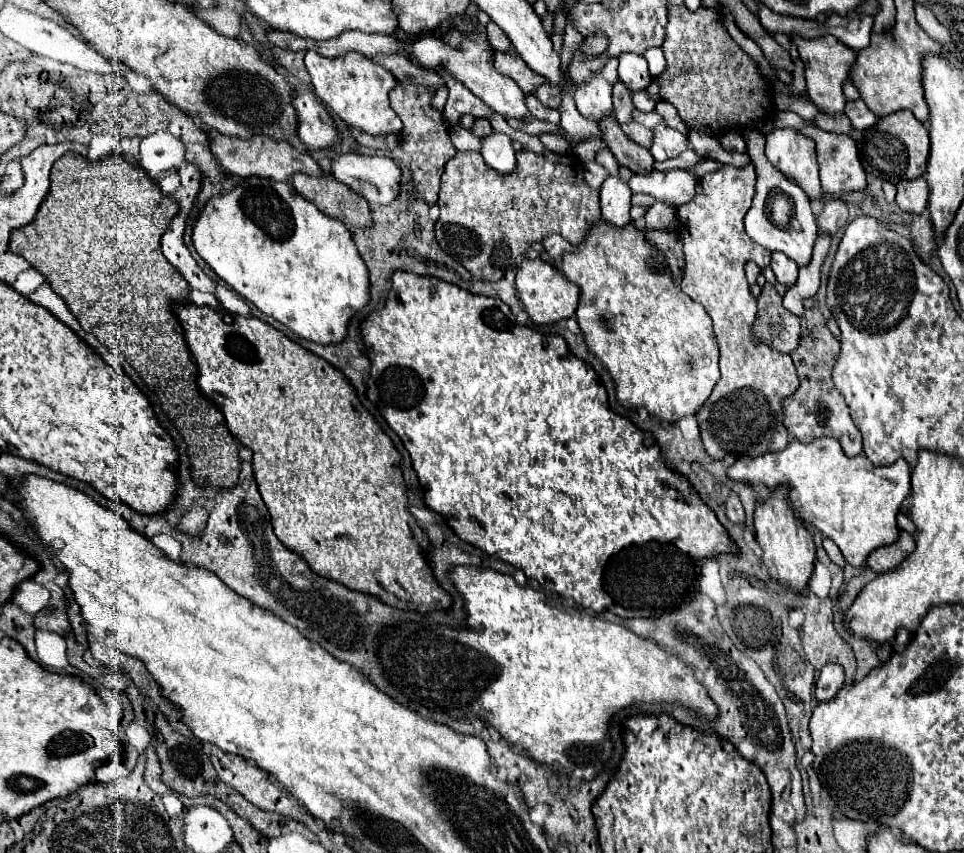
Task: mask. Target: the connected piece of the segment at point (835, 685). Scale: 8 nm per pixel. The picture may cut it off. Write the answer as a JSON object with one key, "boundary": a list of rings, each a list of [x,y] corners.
{"boundary":[[[835,664],[825,666],[815,682],[815,698],[819,702],[829,702],[837,696],[841,686],[843,686],[843,668]]]}

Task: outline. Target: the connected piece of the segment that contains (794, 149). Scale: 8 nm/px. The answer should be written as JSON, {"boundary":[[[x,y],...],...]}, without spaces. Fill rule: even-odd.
{"boundary":[[[793,128],[771,130],[767,134],[765,156],[783,176],[803,188],[811,200],[823,198],[815,142],[811,138],[803,138]]]}

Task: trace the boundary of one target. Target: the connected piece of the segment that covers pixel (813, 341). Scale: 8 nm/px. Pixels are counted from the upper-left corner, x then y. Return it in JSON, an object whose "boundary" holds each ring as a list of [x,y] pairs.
{"boundary":[[[817,326],[817,328],[813,328],[813,332],[809,332],[807,336],[801,338],[799,350],[795,350],[795,354],[791,354],[791,358],[795,362],[795,368],[797,368],[797,374],[801,380],[799,390],[791,398],[787,398],[785,406],[783,406],[785,428],[791,434],[791,438],[795,438],[803,444],[807,444],[815,438],[823,438],[823,436],[835,438],[849,458],[859,456],[863,452],[859,428],[853,424],[847,402],[831,378],[833,366],[839,358],[839,340],[829,332],[829,328]]]}

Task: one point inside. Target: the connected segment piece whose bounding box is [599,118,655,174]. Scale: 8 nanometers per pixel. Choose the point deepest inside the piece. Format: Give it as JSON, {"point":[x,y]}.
{"point":[639,160]}

